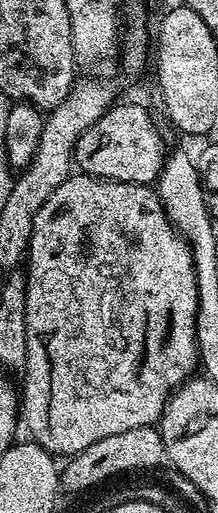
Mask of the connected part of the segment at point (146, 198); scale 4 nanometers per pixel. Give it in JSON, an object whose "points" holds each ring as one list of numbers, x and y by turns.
{"points":[[73,173,68,176,66,182,58,185,58,189,54,189,54,193,50,193,50,201,46,201,46,205,42,205,42,209,38,209,38,217,32,219,32,236,28,242,28,250,26,252,26,353,28,361,23,368,24,387,22,383,22,423,28,426,28,431,34,442,39,447,45,447,46,450,52,452,53,456,71,457,84,451,90,445,94,445,94,441,102,441,102,437,114,437,114,433,126,433,126,429,138,429,139,427,151,427,159,424,160,417,164,411,164,407,168,403,168,399,175,393,177,387,182,386,188,379,195,376,198,371,200,362,200,350,196,344,196,314,198,313,198,285,196,284,196,270,194,269,194,257,192,256,192,246,184,239,184,236,176,230,174,224,168,219,168,215,164,212,164,206,160,200,159,194,151,186,142,183,119,183,113,179,101,179,94,175,86,175,83,173]]}

